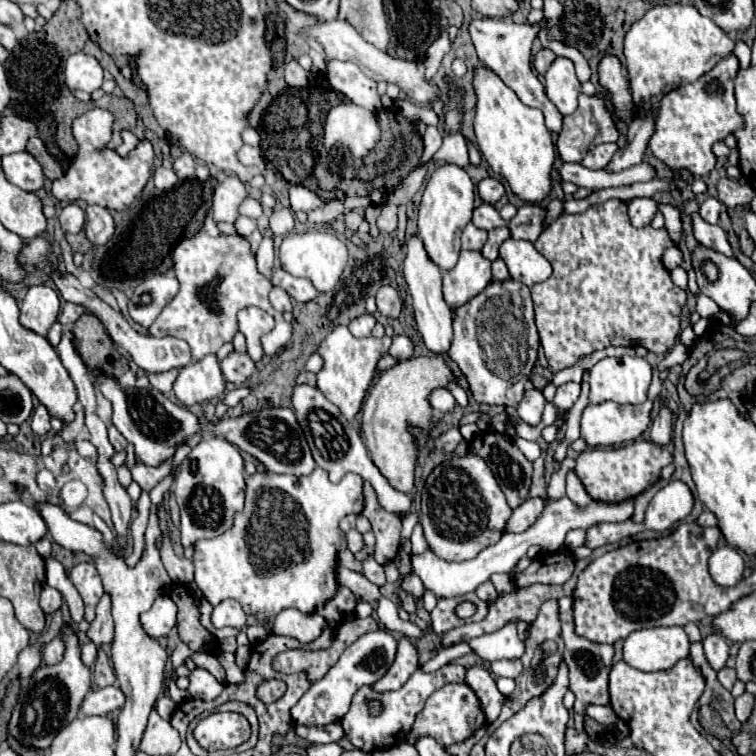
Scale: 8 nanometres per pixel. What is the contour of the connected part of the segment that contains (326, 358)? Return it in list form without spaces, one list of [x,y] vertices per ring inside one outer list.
[[[335,326],[331,330],[331,334],[321,342],[317,352],[323,358],[323,368],[317,374],[317,388],[325,394],[325,398],[329,402],[333,402],[341,410],[341,414],[347,420],[353,420],[357,416],[357,412],[361,410],[367,388],[375,378],[377,360],[389,350],[389,346],[391,346],[389,336],[383,336],[383,338],[373,338],[373,336],[355,338],[347,330],[347,326]]]

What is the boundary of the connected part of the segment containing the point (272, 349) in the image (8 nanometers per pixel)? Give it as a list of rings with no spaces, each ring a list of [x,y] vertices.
[[[203,230],[197,232],[193,238],[187,238],[187,240],[181,240],[177,244],[177,248],[173,250],[173,272],[175,272],[175,278],[179,280],[179,292],[177,296],[163,308],[163,312],[157,316],[157,320],[151,324],[149,328],[149,334],[151,336],[175,336],[175,338],[181,338],[189,344],[191,348],[191,358],[193,360],[201,360],[203,356],[207,354],[215,354],[223,344],[227,342],[233,342],[233,336],[239,332],[239,324],[237,324],[237,312],[241,308],[247,308],[247,306],[259,306],[259,308],[265,308],[269,310],[269,314],[275,318],[275,328],[263,336],[261,340],[261,346],[265,350],[267,356],[273,356],[279,348],[283,348],[289,338],[291,338],[291,324],[287,324],[283,320],[283,314],[277,312],[269,300],[267,300],[267,294],[269,290],[273,288],[271,282],[257,270],[257,262],[255,262],[255,256],[251,252],[251,244],[245,236],[241,234],[219,234],[219,236],[209,236],[205,234]]]

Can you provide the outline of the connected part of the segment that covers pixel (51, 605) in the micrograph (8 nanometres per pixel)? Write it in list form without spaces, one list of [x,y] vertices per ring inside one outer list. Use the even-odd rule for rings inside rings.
[[[45,584],[43,590],[41,590],[41,608],[43,608],[43,612],[45,614],[53,614],[55,610],[61,608],[61,602],[63,602],[61,592],[51,588],[49,584]]]

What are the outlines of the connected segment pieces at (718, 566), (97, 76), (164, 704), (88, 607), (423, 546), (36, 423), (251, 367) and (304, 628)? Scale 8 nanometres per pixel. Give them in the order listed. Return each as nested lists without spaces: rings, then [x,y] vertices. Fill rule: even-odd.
[[[733,546],[717,548],[709,558],[709,574],[719,586],[735,586],[743,578],[743,558]]]
[[[85,52],[71,54],[65,62],[65,84],[69,90],[95,92],[103,84],[103,68],[93,56]]]
[[[165,694],[156,702],[156,709],[161,717],[168,717],[169,708],[174,711],[176,706],[177,704],[171,700],[171,696],[165,696]]]
[[[83,562],[83,564],[75,564],[69,578],[83,598],[83,604],[85,604],[85,616],[83,618],[87,622],[91,622],[95,618],[95,606],[105,592],[101,578],[99,578],[99,572],[91,562]]]
[[[415,524],[413,528],[413,534],[411,534],[411,544],[413,544],[413,554],[419,554],[419,552],[425,552],[429,546],[427,546],[427,540],[423,536],[423,528],[421,524]]]
[[[39,404],[31,416],[31,428],[35,434],[39,436],[45,436],[51,432],[51,424],[49,424],[49,412],[43,404]]]
[[[231,352],[223,362],[221,362],[221,372],[225,382],[231,382],[235,386],[241,386],[249,380],[249,376],[255,372],[255,364],[251,362],[249,354],[239,354]]]
[[[287,608],[275,616],[273,634],[291,636],[303,644],[309,644],[323,634],[325,626],[327,626],[327,620],[323,620],[323,616],[319,614],[307,616],[295,608]]]

